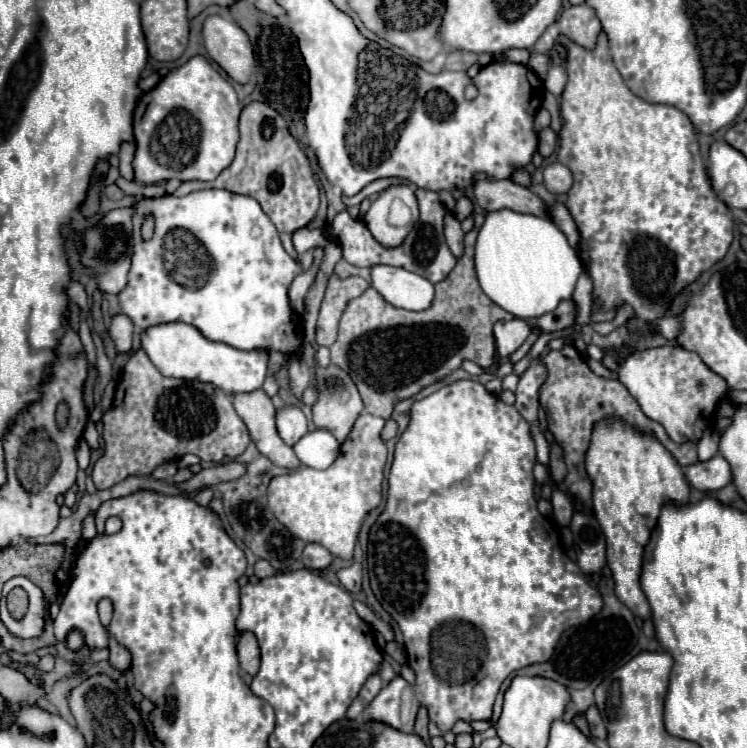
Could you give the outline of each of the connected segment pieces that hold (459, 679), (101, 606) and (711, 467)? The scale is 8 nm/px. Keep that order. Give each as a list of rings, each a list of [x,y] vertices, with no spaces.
[[[459,380],[459,382],[453,382],[453,384],[449,384],[449,386],[443,386],[443,388],[437,390],[435,394],[431,394],[431,396],[427,396],[427,398],[423,398],[423,400],[419,400],[419,402],[413,404],[413,408],[411,408],[411,422],[409,422],[407,430],[401,434],[401,438],[399,438],[399,442],[397,442],[397,446],[395,446],[395,450],[397,450],[395,456],[401,456],[401,464],[405,464],[405,456],[409,456],[409,452],[429,452],[429,448],[437,448],[437,472],[453,472],[453,470],[465,460],[465,456],[473,456],[473,460],[477,460],[477,472],[473,472],[473,476],[469,476],[469,480],[465,480],[465,478],[443,480],[441,486],[433,492],[433,496],[429,496],[429,500],[413,500],[413,496],[409,496],[409,492],[405,492],[405,488],[401,488],[401,484],[389,484],[387,506],[385,506],[383,514],[377,518],[377,522],[373,524],[373,528],[371,528],[371,532],[369,532],[369,580],[371,580],[371,590],[373,590],[375,598],[379,600],[379,604],[391,614],[391,618],[393,618],[393,620],[399,624],[399,628],[401,628],[401,634],[403,634],[403,640],[405,640],[405,650],[407,650],[407,664],[409,664],[409,666],[413,668],[413,672],[415,672],[415,686],[413,686],[413,690],[415,690],[415,694],[417,694],[419,704],[427,708],[429,720],[431,720],[441,732],[447,732],[447,730],[451,730],[451,726],[453,726],[457,720],[465,720],[465,722],[489,720],[491,714],[493,714],[493,704],[495,704],[495,698],[497,698],[497,694],[499,694],[499,688],[501,688],[503,680],[505,680],[511,672],[521,670],[521,668],[525,668],[525,666],[529,666],[529,664],[535,664],[535,662],[547,662],[549,656],[553,656],[553,648],[555,648],[555,644],[557,644],[561,632],[563,632],[565,628],[575,626],[575,624],[581,624],[581,622],[589,620],[593,614],[597,614],[597,612],[601,610],[601,606],[603,606],[603,598],[601,598],[599,590],[597,590],[595,586],[591,586],[591,584],[581,576],[579,566],[577,566],[575,562],[571,562],[571,560],[563,554],[563,550],[561,550],[561,546],[559,546],[561,542],[559,542],[557,532],[547,524],[547,520],[545,520],[545,518],[539,514],[539,510],[537,510],[537,500],[535,500],[535,478],[533,478],[535,444],[533,444],[533,438],[529,436],[529,424],[525,424],[523,416],[517,412],[515,406],[503,404],[497,396],[489,394],[489,392],[485,390],[485,386],[479,384],[477,380]]]
[[[103,599],[97,606],[101,623],[107,627],[113,615],[113,605],[109,599]]]
[[[719,454],[707,462],[695,462],[685,468],[685,480],[691,488],[701,492],[713,492],[731,482],[731,468]]]

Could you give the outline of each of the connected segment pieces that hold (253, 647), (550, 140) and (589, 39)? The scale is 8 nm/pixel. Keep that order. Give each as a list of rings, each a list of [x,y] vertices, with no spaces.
[[[245,632],[239,636],[237,656],[239,656],[241,670],[255,676],[257,668],[259,668],[259,648],[257,648],[257,638],[253,634]]]
[[[543,128],[539,132],[539,152],[541,152],[541,156],[551,156],[555,146],[557,146],[557,134],[553,132],[553,128]]]
[[[585,4],[563,10],[557,26],[563,36],[587,50],[595,48],[597,36],[601,34],[601,24],[597,16],[593,16],[593,10]]]

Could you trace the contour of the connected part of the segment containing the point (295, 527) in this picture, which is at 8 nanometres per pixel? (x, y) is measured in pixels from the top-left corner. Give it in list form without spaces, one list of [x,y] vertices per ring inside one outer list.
[[[363,412],[347,440],[341,444],[337,460],[325,468],[297,468],[285,476],[275,476],[269,484],[269,510],[303,542],[317,542],[341,560],[353,560],[359,530],[365,516],[381,504],[383,474],[387,464],[387,444],[381,438],[383,418]]]

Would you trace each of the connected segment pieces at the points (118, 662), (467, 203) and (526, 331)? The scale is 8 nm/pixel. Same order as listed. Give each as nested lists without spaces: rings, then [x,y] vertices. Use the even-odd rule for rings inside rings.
[[[115,638],[109,640],[109,650],[111,650],[111,654],[109,654],[111,666],[115,666],[119,670],[127,670],[131,666],[131,652],[125,646],[121,646]]]
[[[461,196],[461,198],[457,200],[457,206],[455,206],[455,210],[453,210],[453,216],[461,222],[461,220],[465,220],[471,212],[473,212],[473,204],[471,204],[471,200],[465,198],[465,196]]]
[[[513,318],[509,322],[505,322],[505,320],[497,322],[493,328],[493,334],[495,334],[497,354],[509,356],[527,340],[527,336],[531,334],[531,328],[521,318]]]

